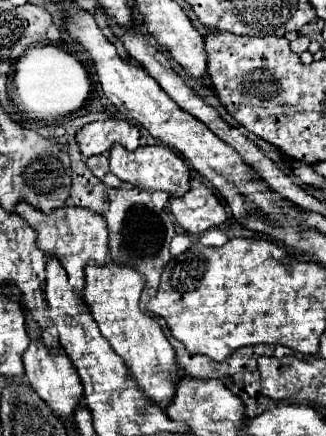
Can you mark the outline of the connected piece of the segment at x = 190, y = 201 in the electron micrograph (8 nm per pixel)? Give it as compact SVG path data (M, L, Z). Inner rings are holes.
M191 189L183 197L171 197L169 207L177 223L191 235L201 235L227 219L225 207L211 189Z

